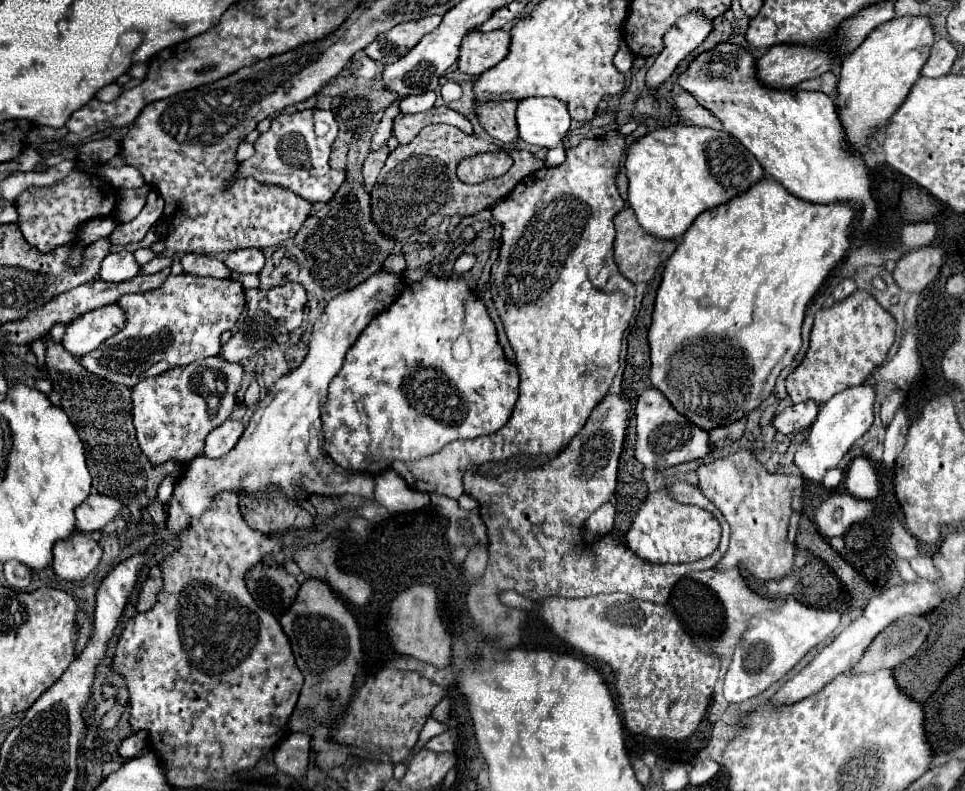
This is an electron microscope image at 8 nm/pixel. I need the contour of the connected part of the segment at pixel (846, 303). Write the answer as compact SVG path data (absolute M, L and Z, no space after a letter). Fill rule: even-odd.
M855 290L841 302L823 308L815 314L811 344L803 362L785 380L793 402L815 400L825 404L837 392L865 382L871 372L887 358L895 342L895 320L883 310L867 290Z

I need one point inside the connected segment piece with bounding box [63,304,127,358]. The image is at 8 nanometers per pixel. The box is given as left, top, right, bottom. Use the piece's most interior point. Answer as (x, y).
(89, 331)

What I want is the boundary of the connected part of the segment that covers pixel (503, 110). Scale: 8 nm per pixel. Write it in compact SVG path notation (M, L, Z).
M487 102L487 104L475 104L475 112L479 116L481 126L499 142L515 144L519 138L517 122L515 122L515 110L517 102Z

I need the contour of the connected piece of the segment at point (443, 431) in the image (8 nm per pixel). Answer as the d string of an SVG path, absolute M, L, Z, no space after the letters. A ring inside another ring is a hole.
M427 276L419 282L407 284L403 292L397 296L397 300L379 316L375 316L369 326L359 334L355 344L347 350L345 354L345 364L339 370L339 374L333 378L329 384L329 400L323 412L325 420L325 448L331 454L331 458L343 466L349 468L351 472L369 472L369 474L379 474L391 466L393 460L417 460L429 454L439 452L443 446L447 446L453 440L461 438L477 438L483 434L497 432L511 416L511 410L517 402L519 396L519 374L513 366L513 388L511 388L511 364L505 360L501 346L497 344L497 332L495 324L491 322L485 304L471 294L467 284L459 278L435 278Z

